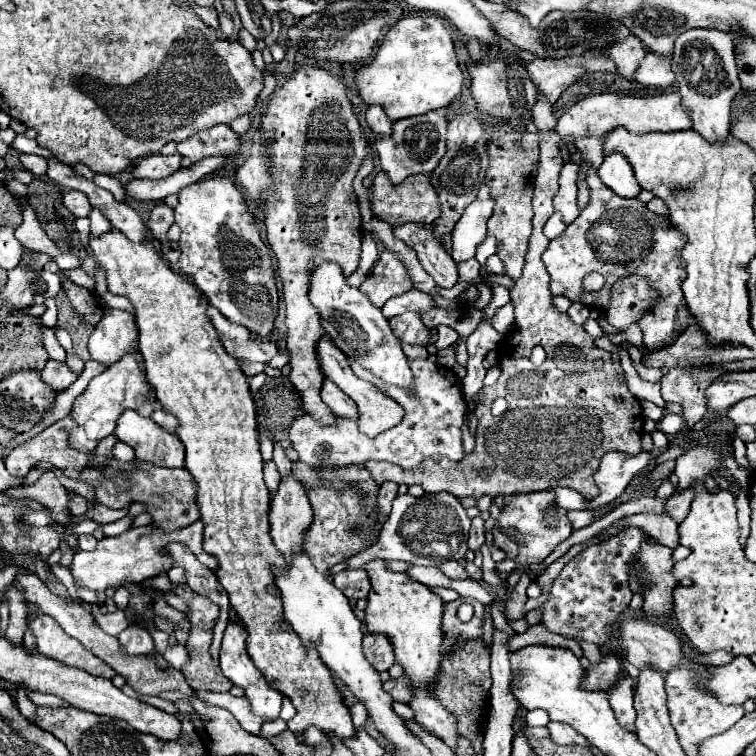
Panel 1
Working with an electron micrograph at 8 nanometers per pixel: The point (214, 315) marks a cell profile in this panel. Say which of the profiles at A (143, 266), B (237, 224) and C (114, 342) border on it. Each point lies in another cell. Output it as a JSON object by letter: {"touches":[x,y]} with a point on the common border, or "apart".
{"A":{"touches":[218,336]},"B":{"touches":[229,319]},"C":"apart"}

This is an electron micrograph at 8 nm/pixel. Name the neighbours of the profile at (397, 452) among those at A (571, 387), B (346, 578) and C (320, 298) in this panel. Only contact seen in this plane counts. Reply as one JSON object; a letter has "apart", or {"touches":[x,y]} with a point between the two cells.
{"A":{"touches":[418,466]},"B":"apart","C":{"touches":[382,380]}}

